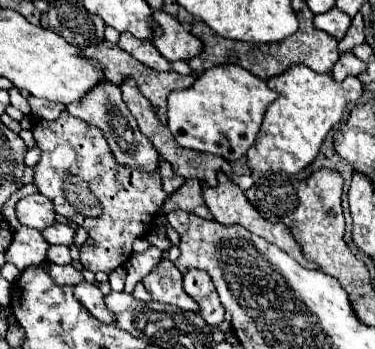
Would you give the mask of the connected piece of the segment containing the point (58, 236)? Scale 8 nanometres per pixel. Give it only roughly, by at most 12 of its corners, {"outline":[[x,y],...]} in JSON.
{"outline":[[68,224],[42,230],[48,244],[74,246],[76,230]]}

